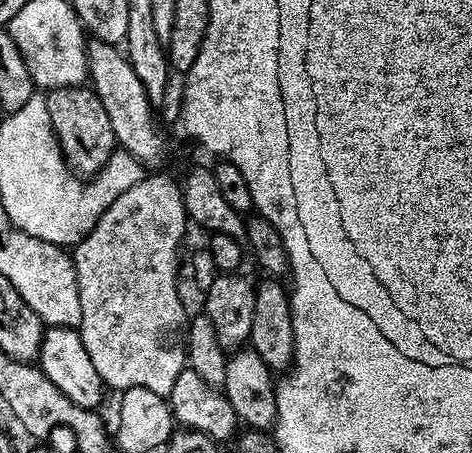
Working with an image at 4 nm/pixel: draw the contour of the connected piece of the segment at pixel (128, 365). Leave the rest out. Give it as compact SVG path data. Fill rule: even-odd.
M149 173L140 183L122 192L74 248L72 257L82 307L79 332L95 371L109 389L144 387L166 398L186 368L185 349L181 345L171 346L167 338L168 334L181 331L188 320L176 286L176 251L184 238L184 222L184 199L177 181L175 184L164 174Z

